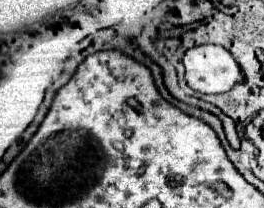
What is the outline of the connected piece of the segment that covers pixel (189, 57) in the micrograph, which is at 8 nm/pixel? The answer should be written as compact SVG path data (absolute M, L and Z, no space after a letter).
M221 45L191 47L185 57L185 79L199 93L227 93L241 81L241 69L233 55Z

